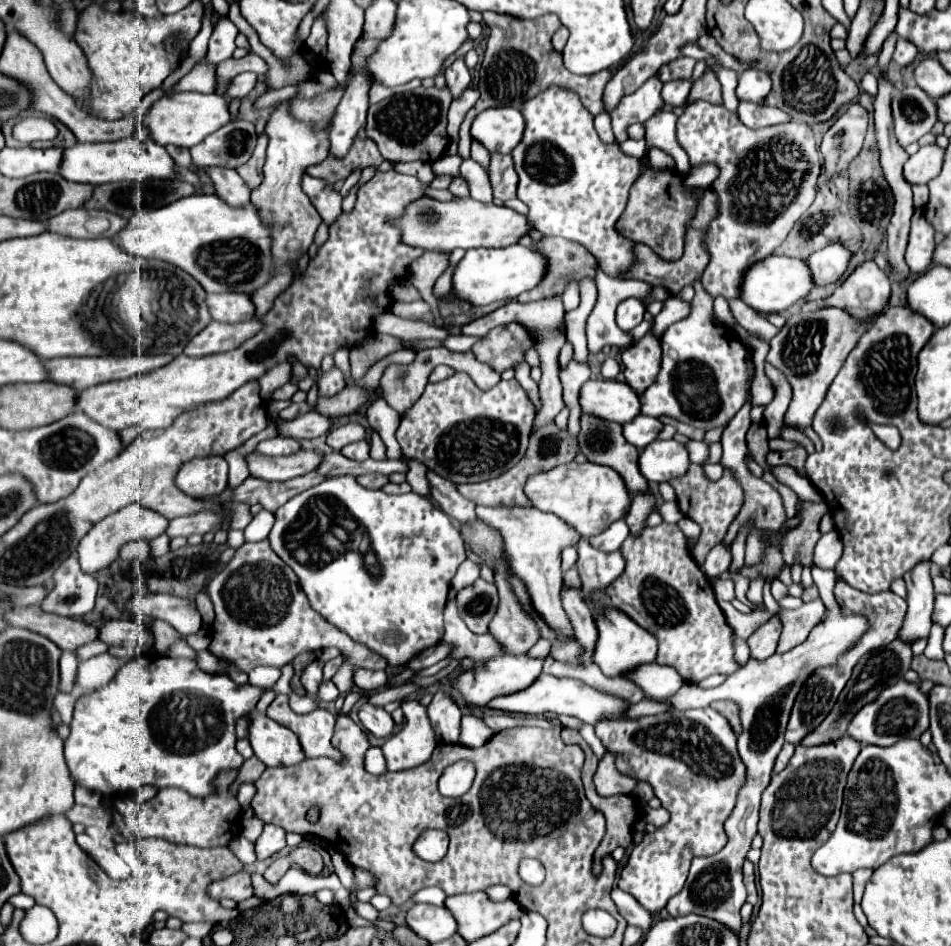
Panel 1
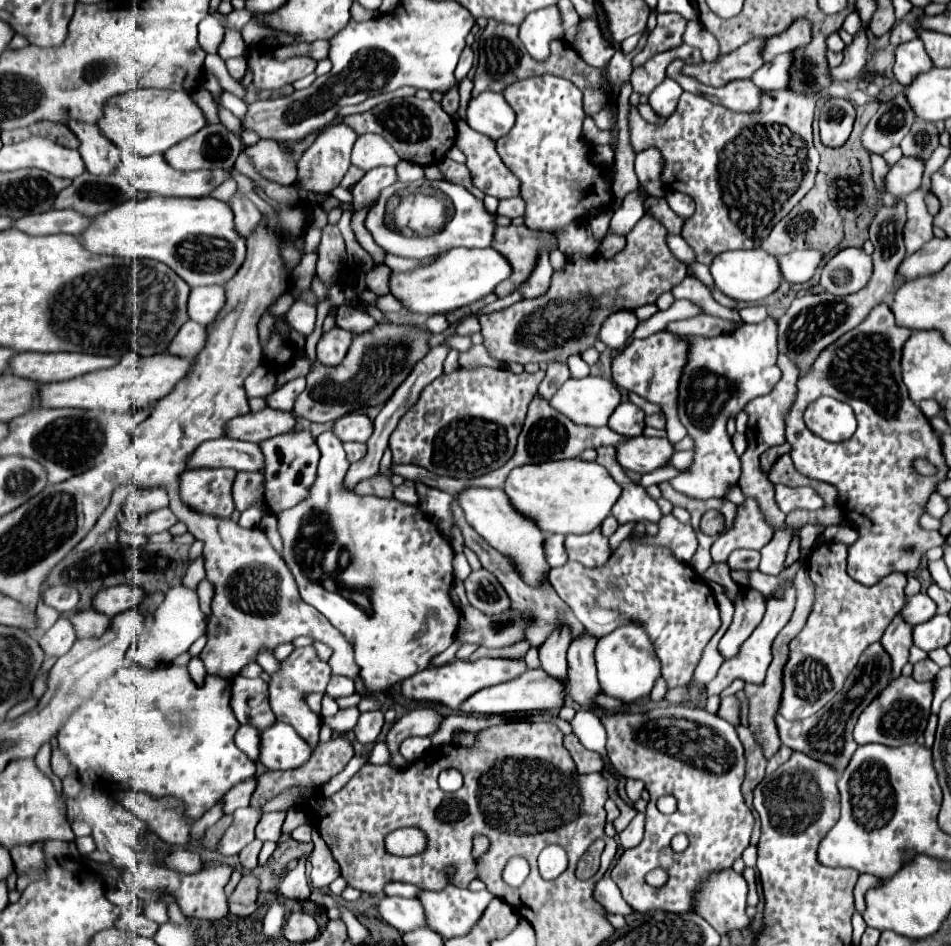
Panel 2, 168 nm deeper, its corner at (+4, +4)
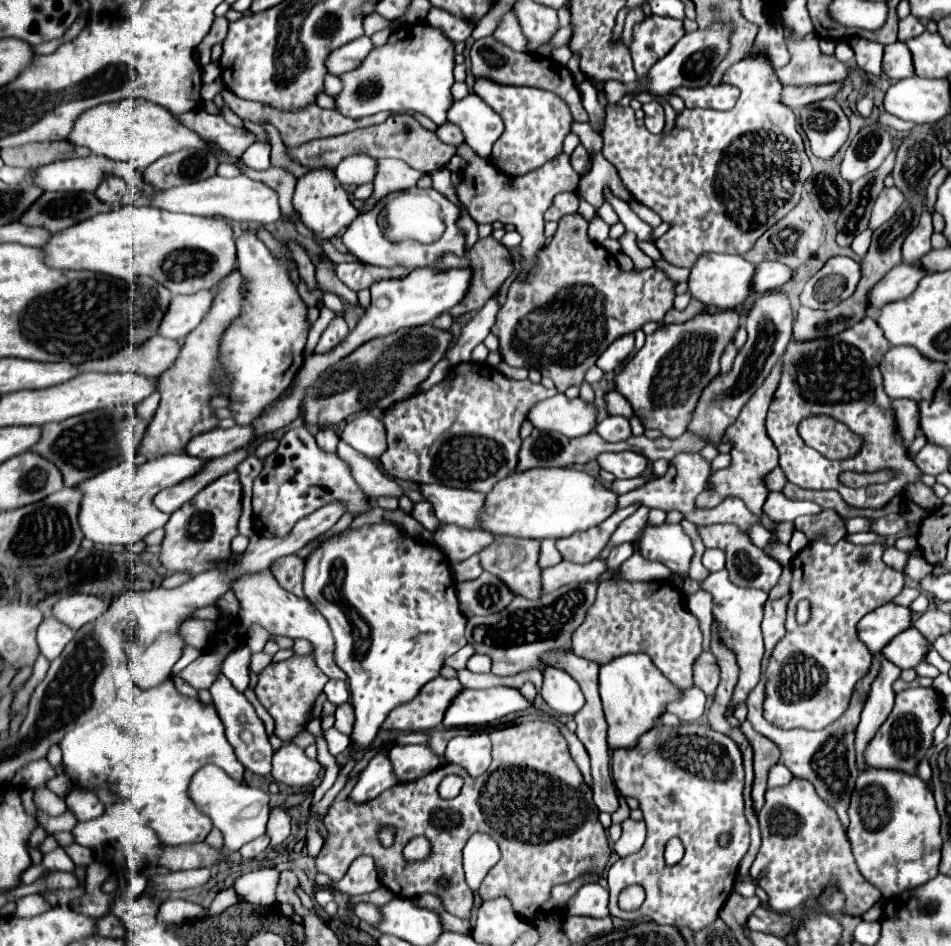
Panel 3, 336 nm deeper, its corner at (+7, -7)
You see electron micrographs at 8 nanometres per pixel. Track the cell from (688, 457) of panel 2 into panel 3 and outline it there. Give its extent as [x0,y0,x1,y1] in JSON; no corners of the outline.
[610,474,652,494]

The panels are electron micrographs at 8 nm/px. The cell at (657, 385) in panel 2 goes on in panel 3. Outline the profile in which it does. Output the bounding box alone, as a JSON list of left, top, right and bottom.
[614,308,744,436]

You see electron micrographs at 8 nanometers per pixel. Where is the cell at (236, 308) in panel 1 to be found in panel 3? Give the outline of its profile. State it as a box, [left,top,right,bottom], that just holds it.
[158,288,212,340]

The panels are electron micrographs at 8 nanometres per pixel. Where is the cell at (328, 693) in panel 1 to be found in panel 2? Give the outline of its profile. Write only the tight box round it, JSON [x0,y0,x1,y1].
[325,675,355,699]

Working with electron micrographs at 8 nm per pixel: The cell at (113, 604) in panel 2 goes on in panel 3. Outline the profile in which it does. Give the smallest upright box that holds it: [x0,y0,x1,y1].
[52,594,108,630]

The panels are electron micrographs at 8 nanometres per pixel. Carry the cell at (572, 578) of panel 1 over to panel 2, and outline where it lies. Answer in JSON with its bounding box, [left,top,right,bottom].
[549,537,721,687]

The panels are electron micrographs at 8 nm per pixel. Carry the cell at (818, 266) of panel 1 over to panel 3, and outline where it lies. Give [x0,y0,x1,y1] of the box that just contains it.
[752,262,792,292]

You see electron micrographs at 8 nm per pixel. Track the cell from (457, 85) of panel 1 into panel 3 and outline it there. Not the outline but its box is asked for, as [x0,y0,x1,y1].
[436,124,464,146]

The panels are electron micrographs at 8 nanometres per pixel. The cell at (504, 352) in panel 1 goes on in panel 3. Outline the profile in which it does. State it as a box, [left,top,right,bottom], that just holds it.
[492,212,674,392]

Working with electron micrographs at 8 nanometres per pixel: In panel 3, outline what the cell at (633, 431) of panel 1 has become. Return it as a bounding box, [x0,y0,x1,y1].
[596,416,632,442]

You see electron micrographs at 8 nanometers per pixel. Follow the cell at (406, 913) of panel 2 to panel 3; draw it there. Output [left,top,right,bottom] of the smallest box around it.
[354,904,378,924]

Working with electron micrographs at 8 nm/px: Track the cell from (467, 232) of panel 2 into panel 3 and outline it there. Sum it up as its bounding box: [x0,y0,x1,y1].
[342,190,464,268]

